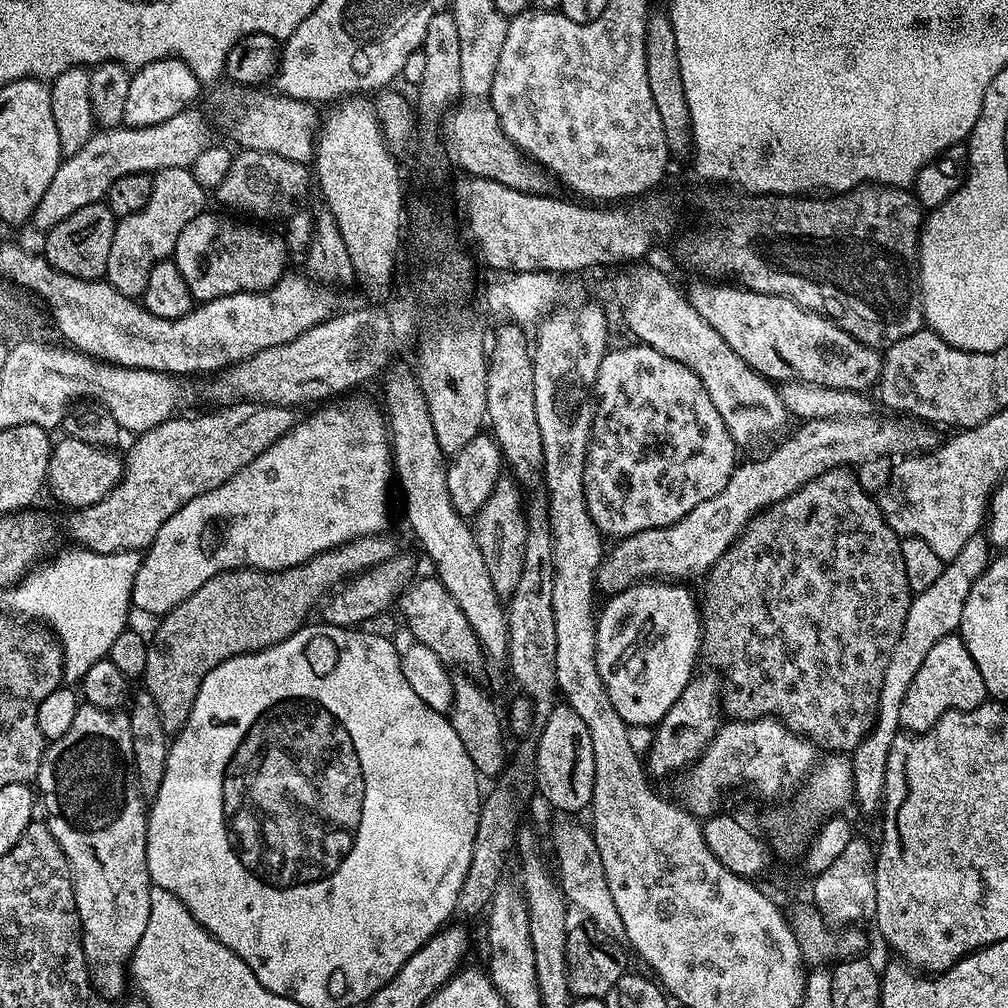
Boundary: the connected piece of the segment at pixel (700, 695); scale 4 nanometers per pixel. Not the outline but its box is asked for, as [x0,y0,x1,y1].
[646,675,722,777]

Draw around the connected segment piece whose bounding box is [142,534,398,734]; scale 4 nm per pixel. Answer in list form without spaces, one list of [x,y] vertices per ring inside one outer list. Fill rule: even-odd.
[[[388,534],[360,536],[357,540],[349,540],[337,548],[326,550],[305,564],[293,568],[283,568],[277,572],[264,572],[260,568],[230,568],[227,572],[219,572],[214,578],[202,582],[190,598],[182,601],[178,607],[172,608],[159,621],[156,633],[148,640],[146,654],[146,670],[142,677],[143,687],[154,698],[154,706],[158,706],[158,718],[162,718],[162,726],[170,734],[183,728],[194,708],[194,698],[198,698],[198,690],[206,677],[211,676],[214,666],[231,656],[241,656],[244,652],[257,652],[260,648],[268,648],[271,644],[282,642],[288,636],[295,636],[304,627],[308,616],[339,585],[349,578],[365,572],[367,568],[386,562],[397,555],[398,548]]]

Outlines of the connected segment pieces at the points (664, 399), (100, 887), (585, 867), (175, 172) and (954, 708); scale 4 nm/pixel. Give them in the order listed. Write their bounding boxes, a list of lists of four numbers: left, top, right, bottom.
[[584,342,738,538],[34,703,154,998],[552,814,624,939],[106,168,206,298],[900,635,986,734]]

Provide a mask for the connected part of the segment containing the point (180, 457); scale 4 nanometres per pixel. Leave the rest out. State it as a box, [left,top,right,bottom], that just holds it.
[68,402,294,554]

